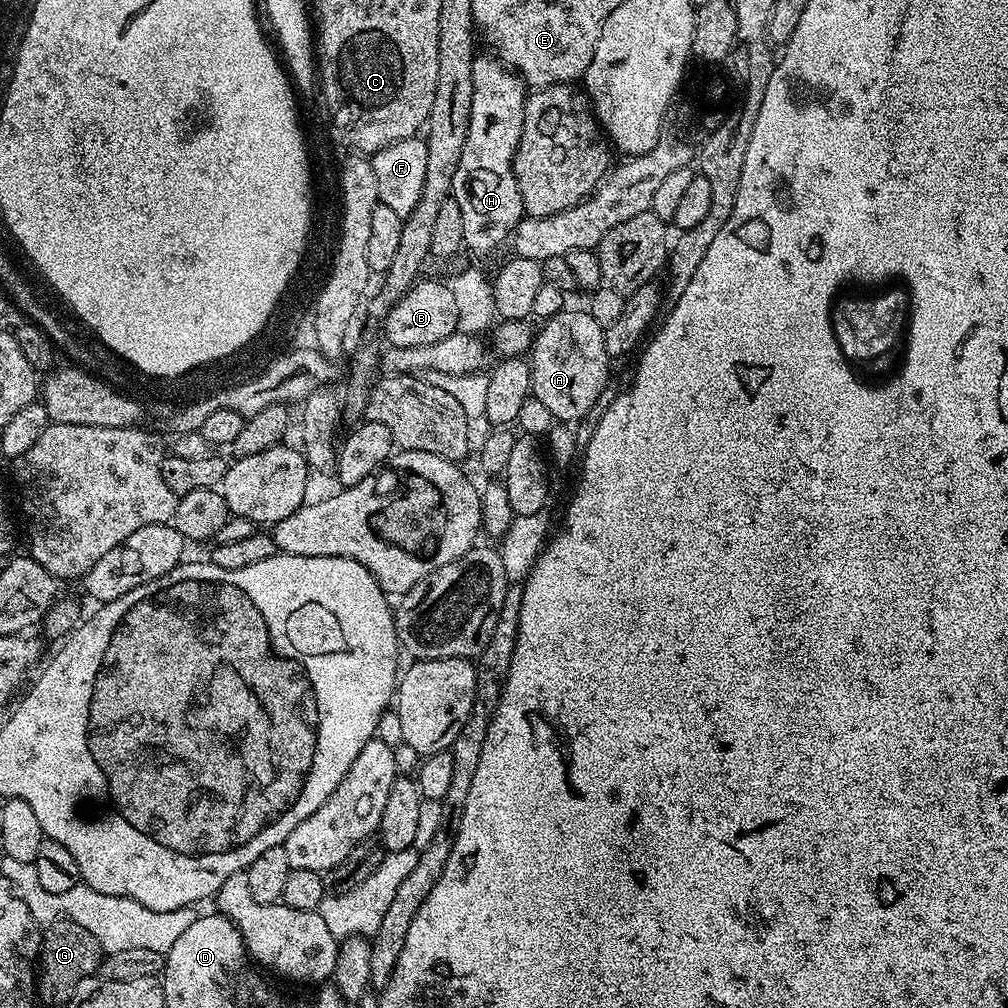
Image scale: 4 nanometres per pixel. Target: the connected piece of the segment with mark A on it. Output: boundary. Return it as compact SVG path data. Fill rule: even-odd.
M586 310L560 311L539 326L530 349L531 395L550 409L553 421L579 422L609 387L605 329Z

